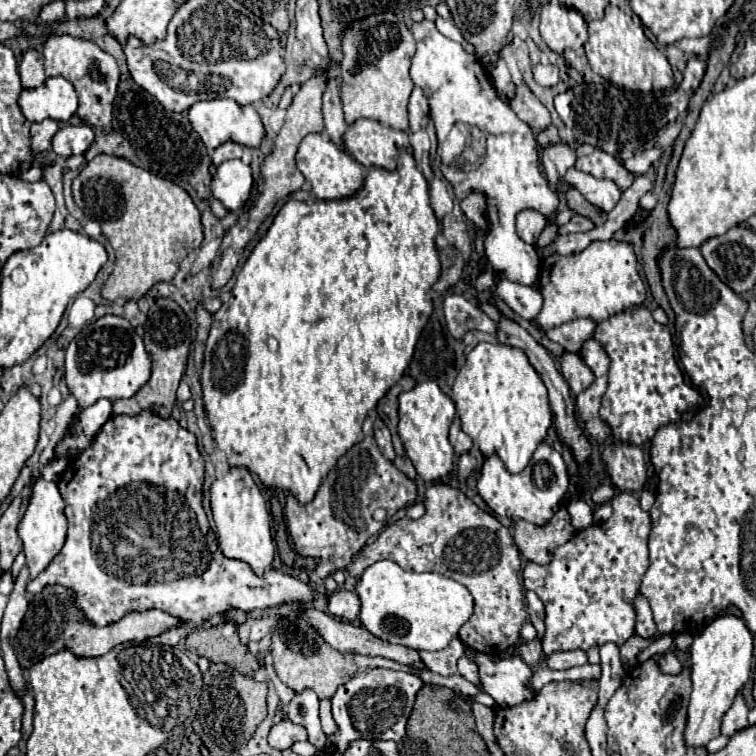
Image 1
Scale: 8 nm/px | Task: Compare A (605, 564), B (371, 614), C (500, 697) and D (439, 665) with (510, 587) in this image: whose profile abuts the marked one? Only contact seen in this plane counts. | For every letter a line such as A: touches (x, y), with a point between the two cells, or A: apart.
A: touches (520, 577)
B: touches (433, 572)
C: touches (484, 653)
D: touches (461, 641)

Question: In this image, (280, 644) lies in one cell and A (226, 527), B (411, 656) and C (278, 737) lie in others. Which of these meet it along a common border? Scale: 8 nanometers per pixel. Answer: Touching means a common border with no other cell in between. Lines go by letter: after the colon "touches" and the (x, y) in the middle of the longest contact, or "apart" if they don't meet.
A: apart
B: touches (356, 652)
C: apart

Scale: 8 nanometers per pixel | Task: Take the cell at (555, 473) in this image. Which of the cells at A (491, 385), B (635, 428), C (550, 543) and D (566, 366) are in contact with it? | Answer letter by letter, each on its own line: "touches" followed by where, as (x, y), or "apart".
A: touches (505, 465)
B: apart
C: touches (536, 524)
D: apart

